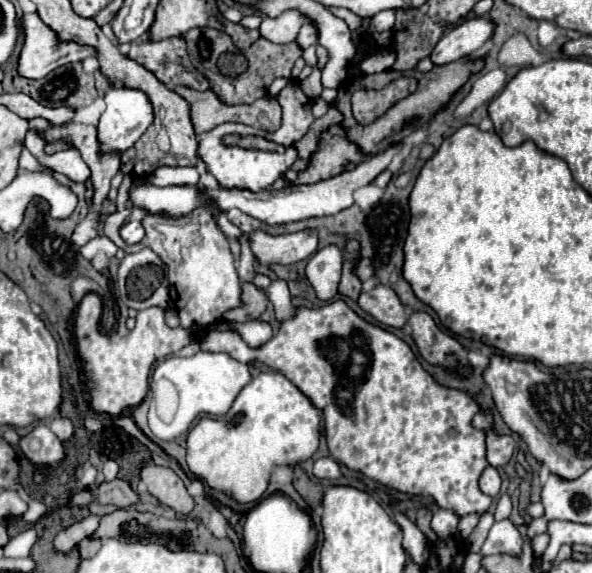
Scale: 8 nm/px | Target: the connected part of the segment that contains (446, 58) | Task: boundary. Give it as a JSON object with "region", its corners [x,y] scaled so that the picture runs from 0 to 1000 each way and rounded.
{"region":[[[799,28],[779,35],[755,52],[728,91],[731,112],[758,112],[782,98],[802,94],[819,73],[829,70],[836,38],[826,28]]]}

